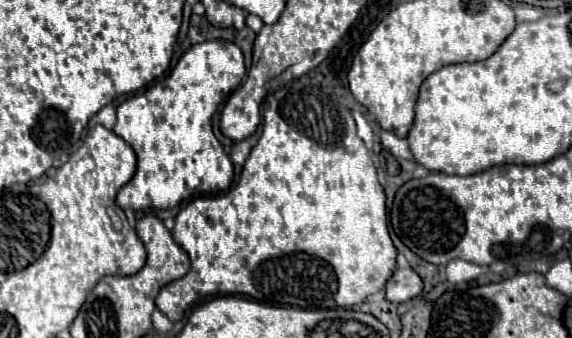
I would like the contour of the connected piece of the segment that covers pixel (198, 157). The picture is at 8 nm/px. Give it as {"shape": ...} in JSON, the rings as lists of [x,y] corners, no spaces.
{"shape":[[[227,40],[193,44],[171,70],[171,74],[121,102],[113,132],[137,154],[135,176],[119,188],[117,206],[147,210],[173,208],[179,202],[213,192],[225,192],[233,180],[233,162],[215,138],[211,118],[219,104],[241,84],[245,76],[243,52]]]}

